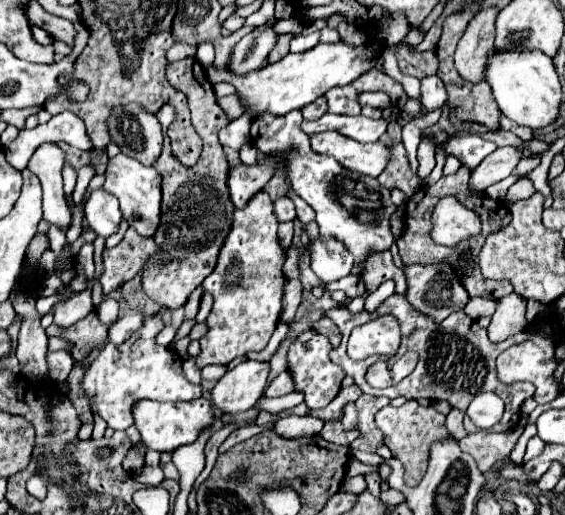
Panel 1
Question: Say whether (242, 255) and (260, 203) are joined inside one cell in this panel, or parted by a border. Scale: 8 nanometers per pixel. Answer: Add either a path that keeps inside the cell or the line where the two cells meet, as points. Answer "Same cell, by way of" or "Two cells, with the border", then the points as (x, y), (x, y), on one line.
Same cell, by way of (250, 243)

